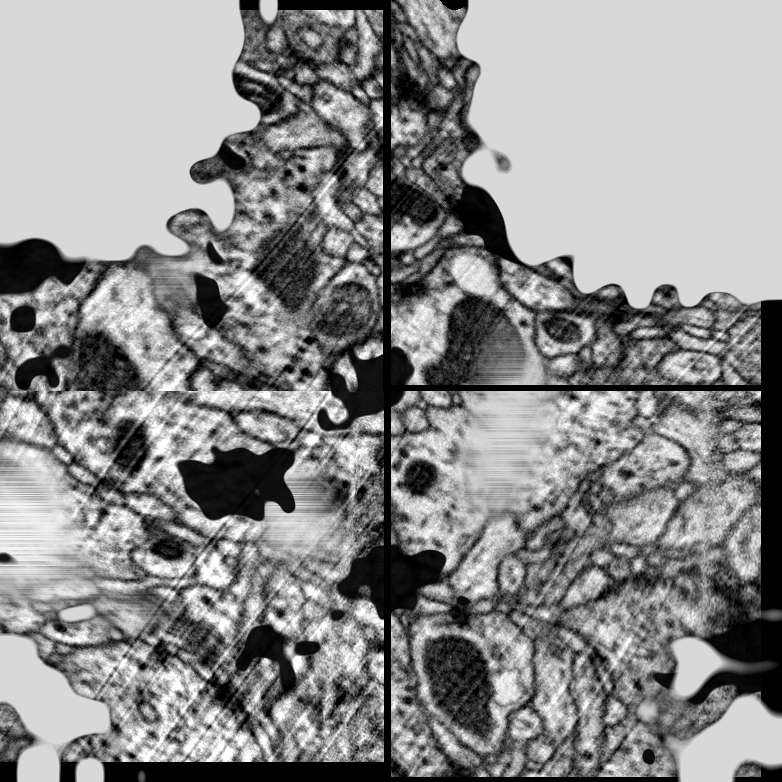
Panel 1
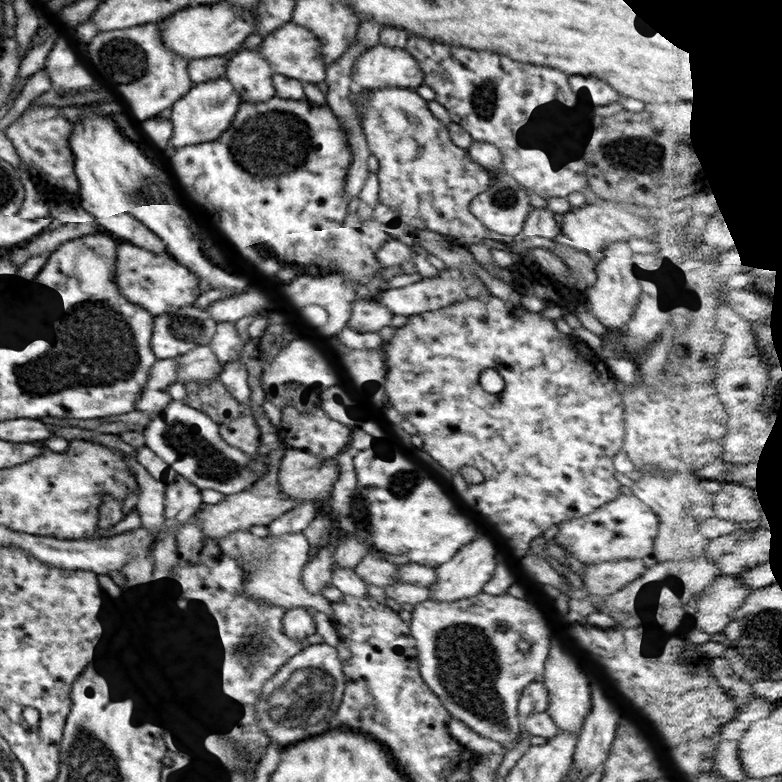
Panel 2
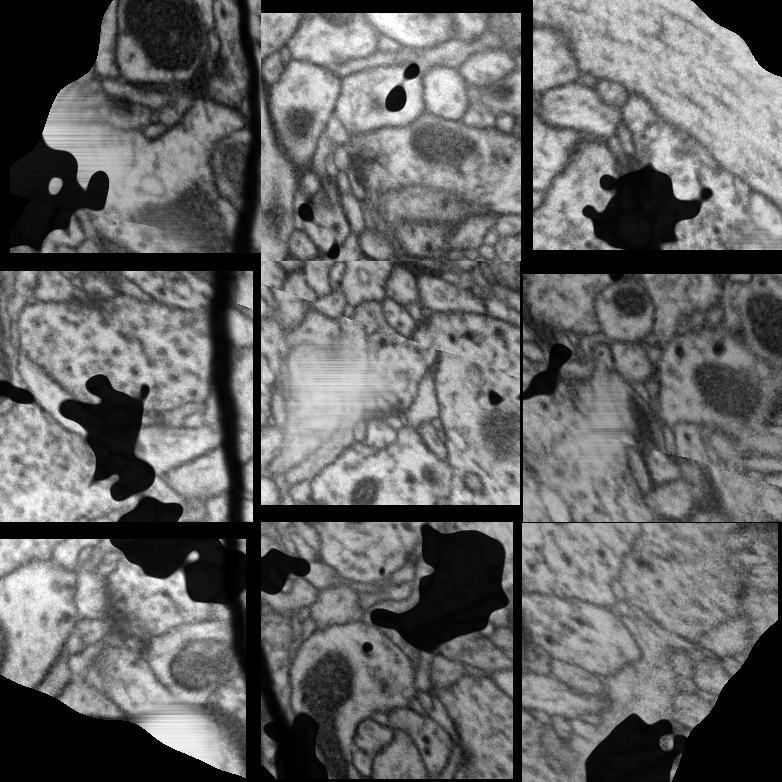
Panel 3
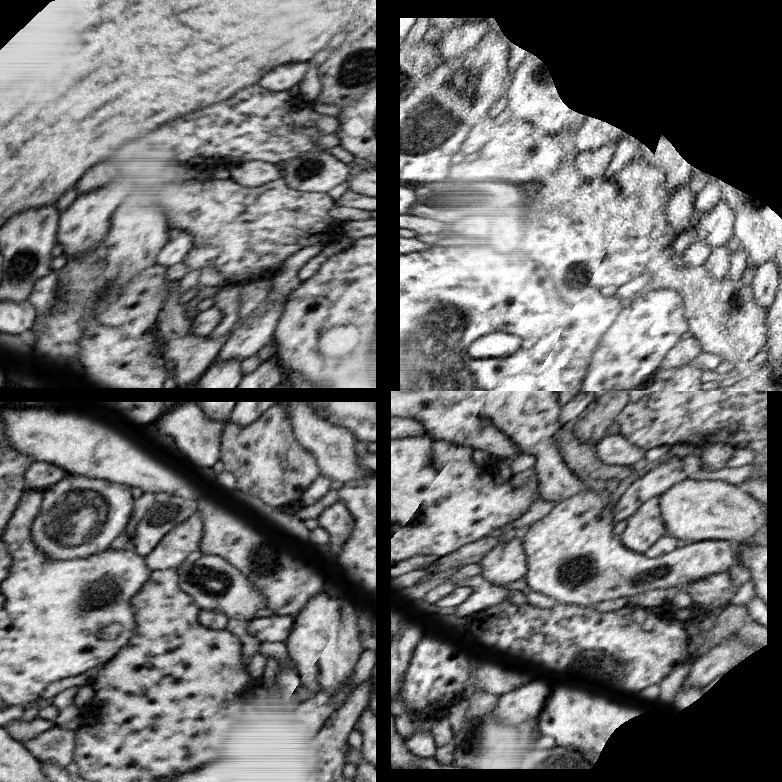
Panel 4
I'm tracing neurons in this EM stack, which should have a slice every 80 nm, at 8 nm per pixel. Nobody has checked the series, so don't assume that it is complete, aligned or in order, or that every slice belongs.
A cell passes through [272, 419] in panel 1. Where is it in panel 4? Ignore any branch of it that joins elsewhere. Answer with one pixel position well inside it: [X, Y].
[283, 78]

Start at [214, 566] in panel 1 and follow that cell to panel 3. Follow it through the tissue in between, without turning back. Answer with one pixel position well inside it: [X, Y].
[633, 364]

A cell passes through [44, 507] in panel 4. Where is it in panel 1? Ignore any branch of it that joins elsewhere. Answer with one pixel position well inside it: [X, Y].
[535, 290]

